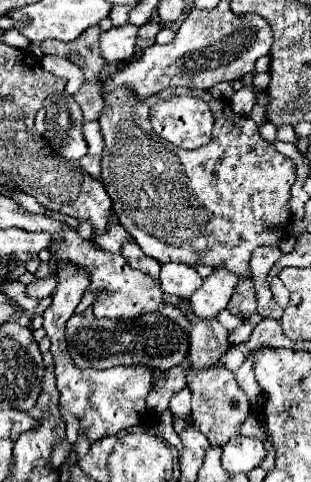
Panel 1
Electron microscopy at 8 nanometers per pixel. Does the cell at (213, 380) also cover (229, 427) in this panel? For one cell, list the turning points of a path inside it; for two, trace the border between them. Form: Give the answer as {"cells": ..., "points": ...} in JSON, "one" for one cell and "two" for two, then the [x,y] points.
{"cells":"one","points":[[219,404]]}

